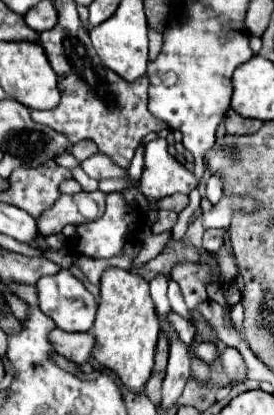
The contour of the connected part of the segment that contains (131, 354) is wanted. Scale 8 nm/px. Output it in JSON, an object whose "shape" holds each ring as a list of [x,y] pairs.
{"shape":[[[107,269],[101,279],[101,303],[93,327],[93,359],[97,359],[103,369],[113,371],[129,391],[143,395],[145,383],[153,373],[153,355],[159,335],[159,319],[149,295],[149,283],[131,271]]]}

